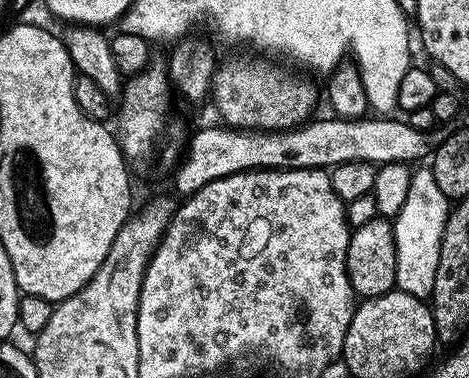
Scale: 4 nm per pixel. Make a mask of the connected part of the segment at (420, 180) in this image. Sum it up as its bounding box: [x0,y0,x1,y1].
[392,167,451,300]

